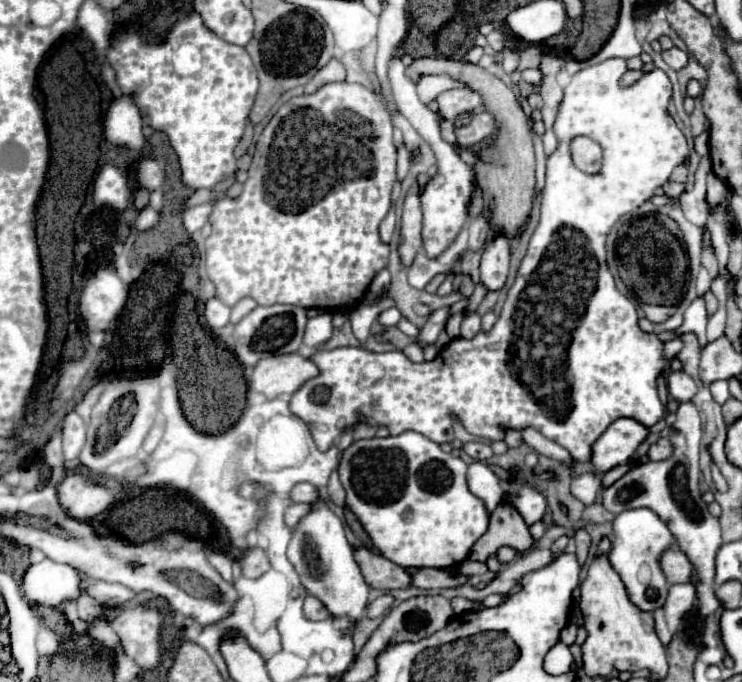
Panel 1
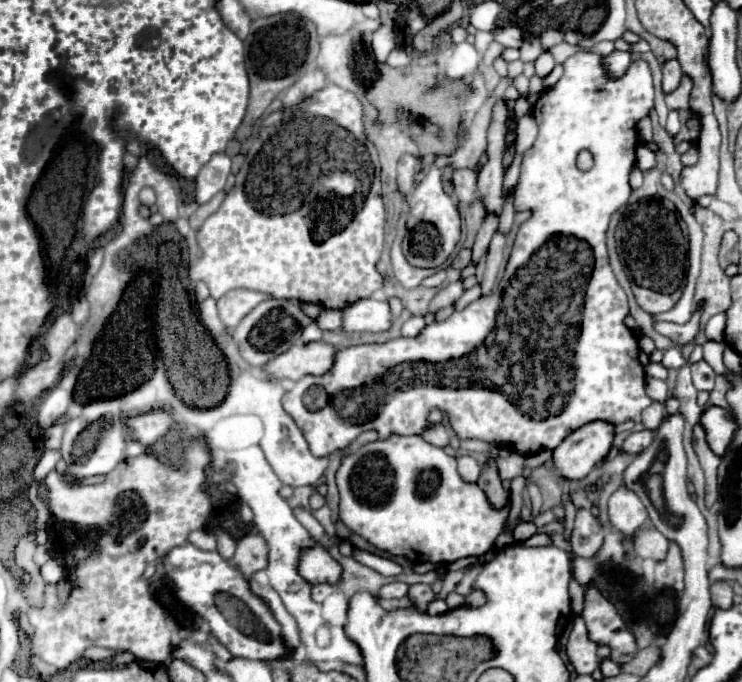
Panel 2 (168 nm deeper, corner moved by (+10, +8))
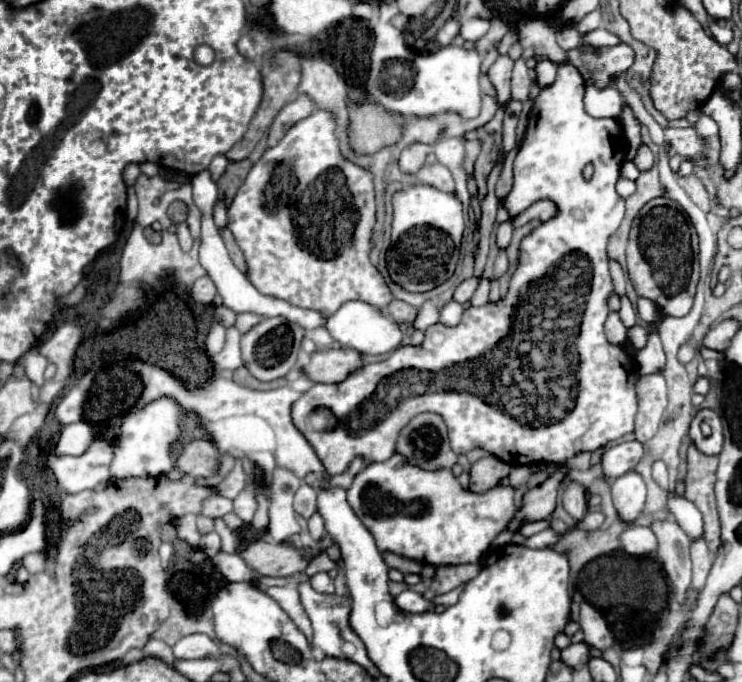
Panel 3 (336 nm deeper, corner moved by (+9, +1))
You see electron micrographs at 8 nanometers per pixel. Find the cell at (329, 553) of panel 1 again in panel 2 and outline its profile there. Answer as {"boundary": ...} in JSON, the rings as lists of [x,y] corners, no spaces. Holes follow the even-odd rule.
{"boundary":[[[314,544],[310,548],[302,548],[300,560],[298,560],[298,572],[304,580],[308,580],[308,584],[328,582],[328,584],[336,586],[342,580],[344,568],[328,552],[328,548]]]}

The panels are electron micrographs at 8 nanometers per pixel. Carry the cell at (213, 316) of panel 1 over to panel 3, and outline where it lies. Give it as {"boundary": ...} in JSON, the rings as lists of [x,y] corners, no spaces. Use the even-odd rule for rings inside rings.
{"boundary":[[[215,323],[205,339],[205,349],[209,355],[213,355],[213,353],[219,353],[223,345],[225,345],[225,327],[221,323]]]}

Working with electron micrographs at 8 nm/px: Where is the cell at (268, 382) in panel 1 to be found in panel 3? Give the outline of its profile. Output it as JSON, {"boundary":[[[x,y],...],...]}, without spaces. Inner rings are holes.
{"boundary":[[[325,349],[311,355],[305,373],[317,383],[339,383],[357,367],[363,367],[361,353],[353,349]]]}

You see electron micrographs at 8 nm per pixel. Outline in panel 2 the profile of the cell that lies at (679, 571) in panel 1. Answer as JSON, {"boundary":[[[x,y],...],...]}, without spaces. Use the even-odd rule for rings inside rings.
{"boundary":[[[642,528],[636,538],[634,538],[634,550],[640,558],[650,558],[650,560],[664,560],[664,556],[668,554],[668,538],[662,536],[658,530],[650,530],[650,528]]]}

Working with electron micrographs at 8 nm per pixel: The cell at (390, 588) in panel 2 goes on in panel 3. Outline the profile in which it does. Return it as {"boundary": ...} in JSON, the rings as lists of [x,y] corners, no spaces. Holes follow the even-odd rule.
{"boundary":[[[403,591],[401,595],[395,597],[395,603],[399,609],[403,609],[405,613],[427,613],[427,611],[433,611],[433,603],[423,599],[419,593],[415,591]]]}

